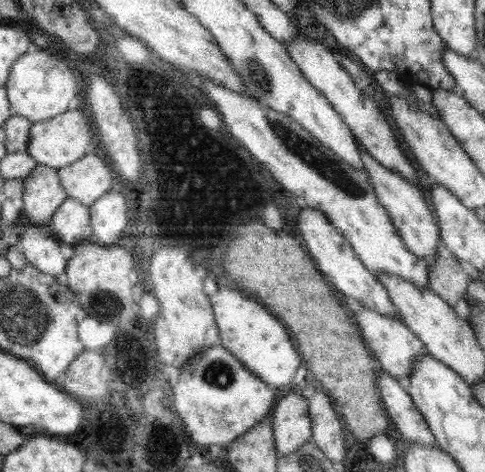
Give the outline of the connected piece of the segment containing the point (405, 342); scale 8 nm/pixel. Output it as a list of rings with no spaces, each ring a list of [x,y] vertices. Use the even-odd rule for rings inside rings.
[[[364,307],[359,312],[351,313],[351,317],[353,317],[355,325],[359,327],[359,335],[377,360],[378,366],[400,383],[407,381],[407,376],[409,376],[417,356],[427,356],[428,354],[423,343],[397,318],[379,315]]]

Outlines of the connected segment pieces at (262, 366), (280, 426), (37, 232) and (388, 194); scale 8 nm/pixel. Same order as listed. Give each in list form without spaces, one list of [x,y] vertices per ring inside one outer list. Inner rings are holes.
[[[220,285],[209,299],[213,305],[218,332],[221,334],[219,345],[242,361],[242,365],[261,382],[277,388],[289,385],[301,360],[281,321],[267,312],[264,306],[257,304],[253,298],[247,298],[237,290],[227,290],[225,286]]]
[[[297,393],[277,399],[269,418],[275,452],[278,456],[289,454],[311,439],[308,400]]]
[[[49,226],[27,227],[19,243],[29,263],[49,275],[64,277],[70,260],[63,256],[61,241],[51,232]]]
[[[358,144],[360,160],[362,160],[363,171],[367,182],[375,191],[375,197],[380,205],[383,205],[392,224],[397,228],[399,238],[406,248],[420,259],[433,260],[437,258],[437,244],[439,244],[439,228],[436,218],[431,210],[431,205],[425,202],[423,193],[417,187],[404,180],[399,174],[384,168],[378,164],[369,154],[364,153],[363,148]]]

